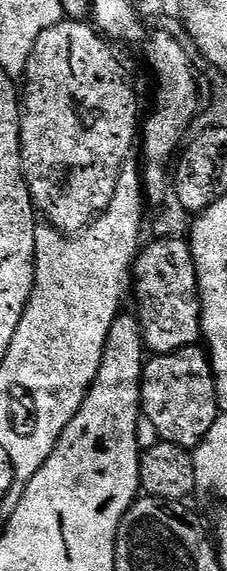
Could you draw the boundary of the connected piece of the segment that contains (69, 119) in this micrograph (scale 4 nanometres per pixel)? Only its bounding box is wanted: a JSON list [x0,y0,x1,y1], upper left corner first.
[20,21,142,233]

